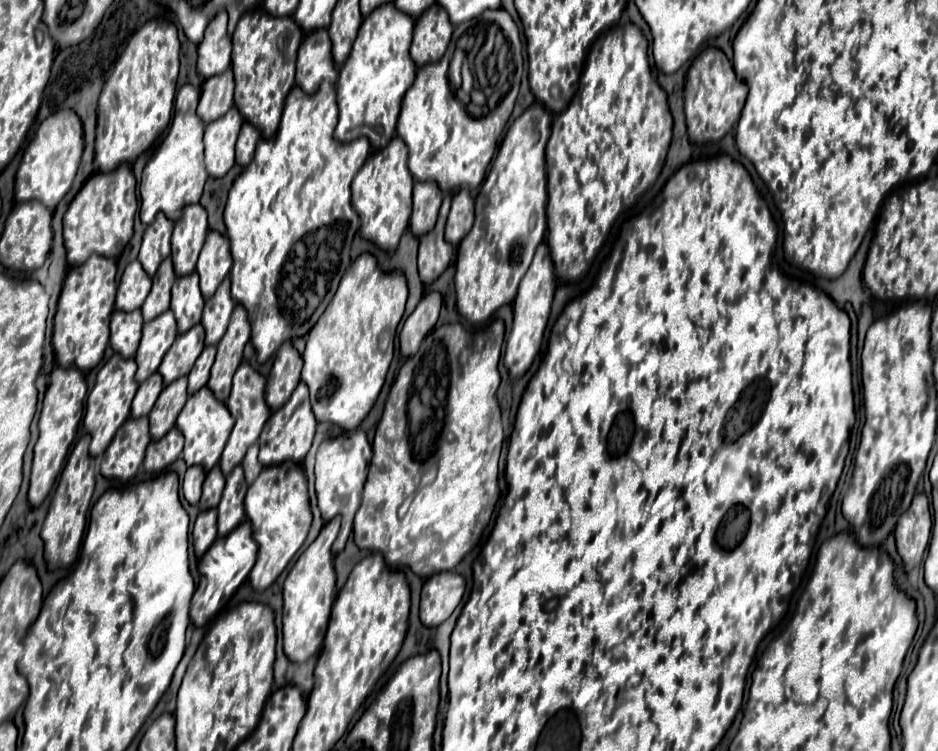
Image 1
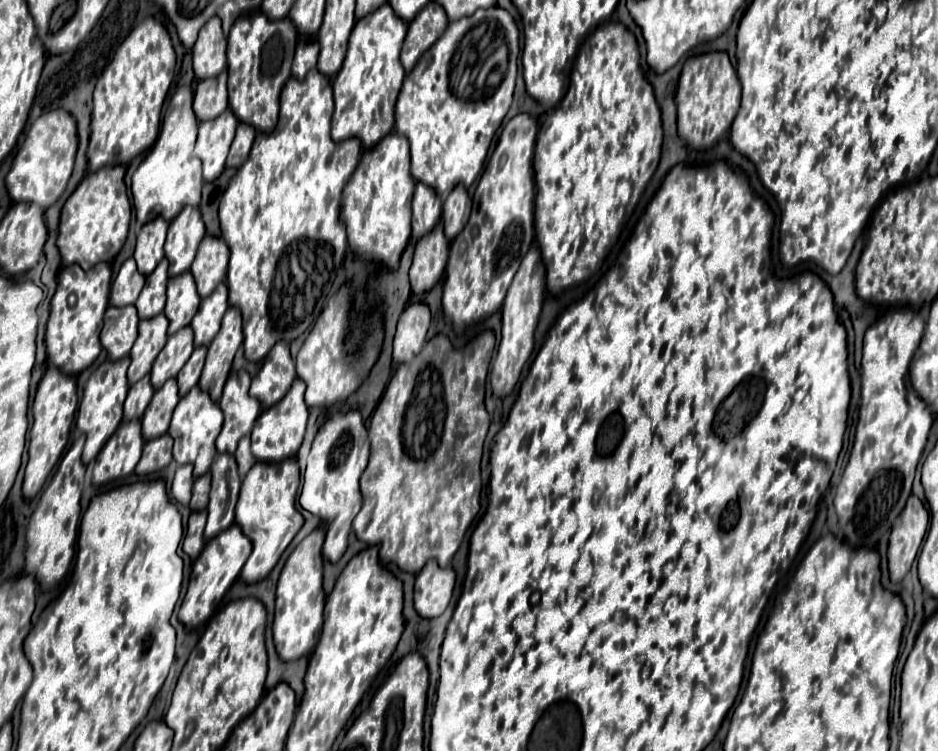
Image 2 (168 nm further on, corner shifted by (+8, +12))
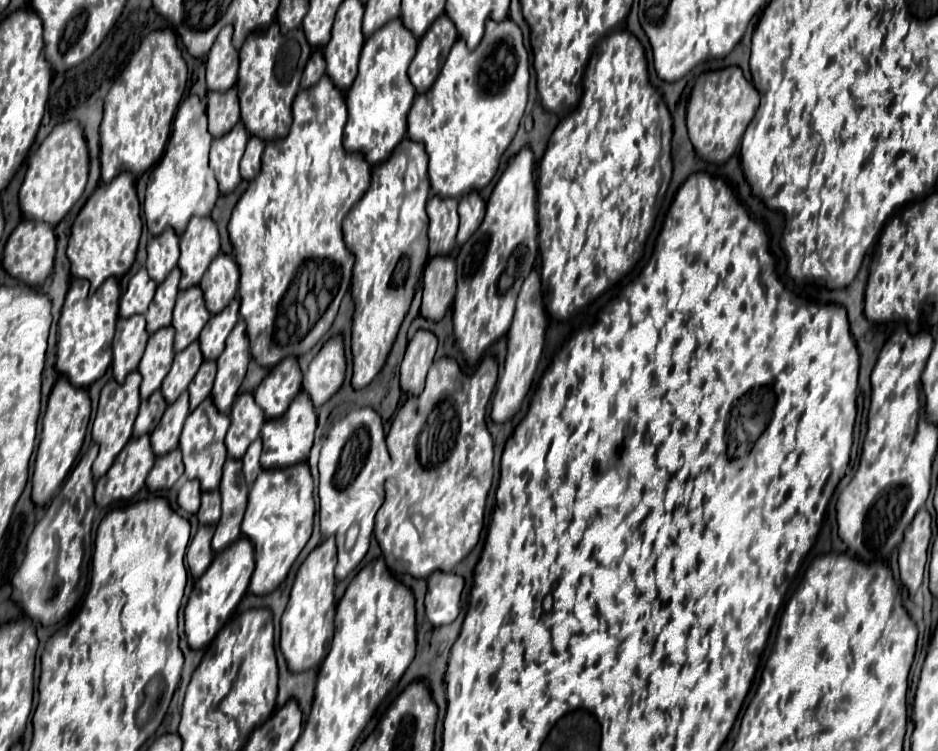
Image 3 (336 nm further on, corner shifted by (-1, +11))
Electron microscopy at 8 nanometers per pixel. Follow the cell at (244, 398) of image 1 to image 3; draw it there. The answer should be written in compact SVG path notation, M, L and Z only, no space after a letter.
M250 393L240 395L230 411L230 429L226 435L228 457L242 459L248 445L254 439L258 439L262 425L264 425L264 413L254 403L254 397Z

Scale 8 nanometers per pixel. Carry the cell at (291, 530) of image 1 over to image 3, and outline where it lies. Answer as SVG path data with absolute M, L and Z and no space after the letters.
M306 463L286 469L266 469L258 475L250 489L248 509L242 521L242 533L252 541L256 551L256 569L250 581L254 595L268 595L286 579L292 563L312 535L314 513L314 481Z

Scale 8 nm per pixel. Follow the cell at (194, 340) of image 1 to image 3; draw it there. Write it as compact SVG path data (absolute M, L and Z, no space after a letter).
M196 341L188 349L176 353L174 365L162 383L162 395L164 395L166 403L174 403L180 397L180 393L184 393L188 389L190 381L194 379L194 375L200 369L202 361L204 361L204 357L202 357Z

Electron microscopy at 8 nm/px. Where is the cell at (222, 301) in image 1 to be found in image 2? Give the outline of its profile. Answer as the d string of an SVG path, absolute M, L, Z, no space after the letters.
M221 282L211 296L201 300L201 306L195 314L195 318L191 320L191 328L195 332L195 346L207 346L213 336L219 332L221 326L221 318L225 314L225 310L229 308L227 302L227 286L225 282Z

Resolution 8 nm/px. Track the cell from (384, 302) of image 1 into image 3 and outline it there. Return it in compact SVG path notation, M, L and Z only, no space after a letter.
M336 335L324 343L320 353L310 363L308 373L302 381L302 389L310 395L316 409L320 409L340 389L344 381L344 371L344 345L342 337Z

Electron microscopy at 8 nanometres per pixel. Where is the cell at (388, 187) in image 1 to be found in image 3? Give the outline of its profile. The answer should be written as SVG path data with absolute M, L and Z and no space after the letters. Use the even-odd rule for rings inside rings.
M402 139L388 161L372 167L370 189L352 207L352 211L346 215L342 223L346 247L356 257L352 279L354 389L364 389L366 385L370 385L372 379L384 367L429 259L429 218L426 215L426 201L430 195L430 181L426 169L428 157L424 145L410 139ZM404 255L410 257L410 281L394 289L390 287L390 279L396 263Z

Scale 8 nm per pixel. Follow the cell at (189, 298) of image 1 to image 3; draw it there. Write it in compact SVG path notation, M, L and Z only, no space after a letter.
M190 287L186 291L180 291L174 307L174 321L172 321L172 327L176 329L174 351L178 353L186 349L192 341L196 341L208 319L210 313L204 307L200 287Z

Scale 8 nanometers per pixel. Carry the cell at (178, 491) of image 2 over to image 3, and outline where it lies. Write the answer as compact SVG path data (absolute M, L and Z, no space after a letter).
M184 481L178 491L178 505L188 513L196 513L200 509L200 495L202 489L198 481Z

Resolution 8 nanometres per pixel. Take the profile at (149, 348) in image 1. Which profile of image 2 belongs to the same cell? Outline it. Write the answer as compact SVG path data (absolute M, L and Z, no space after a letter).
M157 314L153 318L139 322L139 336L131 348L131 366L129 366L129 384L135 384L145 374L151 372L153 360L161 352L167 342L167 326L169 320L165 314Z

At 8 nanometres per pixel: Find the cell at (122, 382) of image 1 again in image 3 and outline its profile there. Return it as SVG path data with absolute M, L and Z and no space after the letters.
M134 371L126 377L124 385L118 385L114 379L108 381L100 393L100 405L98 405L98 413L92 425L92 439L100 445L100 453L92 465L92 473L94 479L102 477L106 473L106 469L110 469L110 465L114 463L114 457L124 449L126 441L132 437L132 427L138 415L138 405L140 405L140 395L138 395L138 387L140 387L140 373Z

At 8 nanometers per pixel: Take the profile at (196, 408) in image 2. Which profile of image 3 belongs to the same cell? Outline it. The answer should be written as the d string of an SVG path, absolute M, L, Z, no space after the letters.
M208 397L206 401L202 401L202 405L198 405L196 411L192 411L184 423L184 431L180 437L180 451L184 455L184 467L186 467L186 477L188 479L198 479L204 491L216 491L220 485L220 477L222 477L222 465L226 461L226 445L224 445L224 437L228 431L230 419L228 415L220 413L212 399Z

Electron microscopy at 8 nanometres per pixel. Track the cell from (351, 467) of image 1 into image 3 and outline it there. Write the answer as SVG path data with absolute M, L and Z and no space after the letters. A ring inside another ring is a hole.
M356 409L348 413L344 419L340 419L328 433L326 443L320 453L320 531L322 539L334 535L338 545L338 565L336 565L336 579L346 579L358 563L364 559L370 537L374 529L374 517L384 501L384 481L390 469L390 455L386 449L386 433L380 415L370 409ZM350 525L360 527L360 535L356 545L346 551L344 539Z

